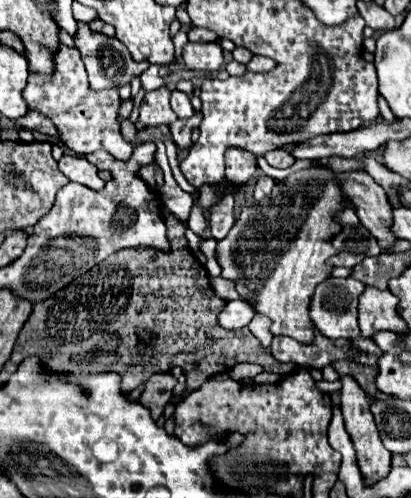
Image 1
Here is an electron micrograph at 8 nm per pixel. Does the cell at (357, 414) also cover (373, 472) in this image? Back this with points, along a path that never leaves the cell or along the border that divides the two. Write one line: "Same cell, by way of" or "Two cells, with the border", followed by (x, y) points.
Same cell, by way of (367, 431), (374, 444)

